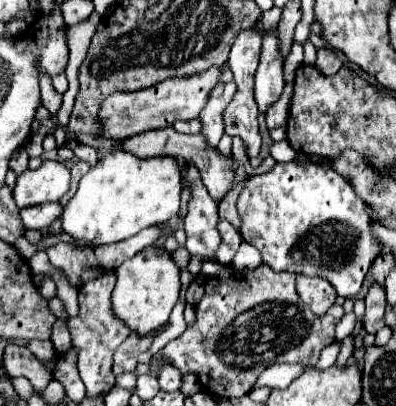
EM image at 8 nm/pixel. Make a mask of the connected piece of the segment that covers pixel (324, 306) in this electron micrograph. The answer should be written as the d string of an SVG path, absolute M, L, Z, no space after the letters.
M296 277L296 291L316 315L324 315L336 301L334 287L322 277Z

